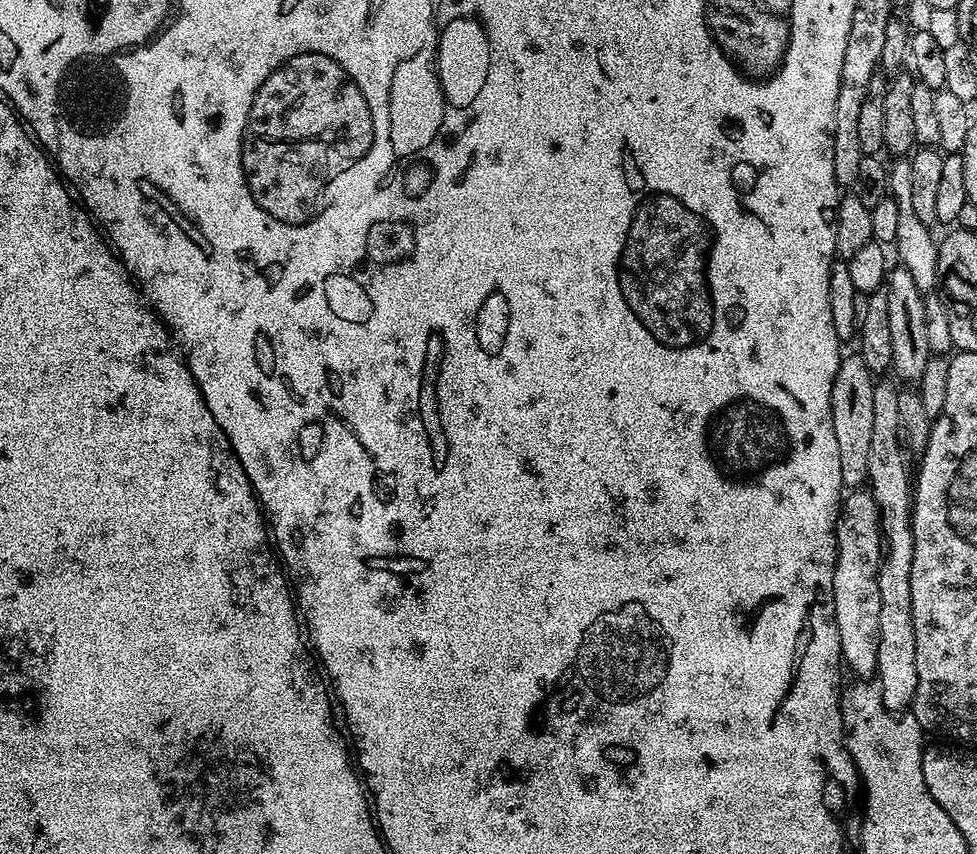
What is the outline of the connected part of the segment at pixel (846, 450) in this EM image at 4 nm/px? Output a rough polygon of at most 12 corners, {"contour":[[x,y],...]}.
{"contour":[[841,355],[832,421],[842,482],[868,479],[876,383]]}

